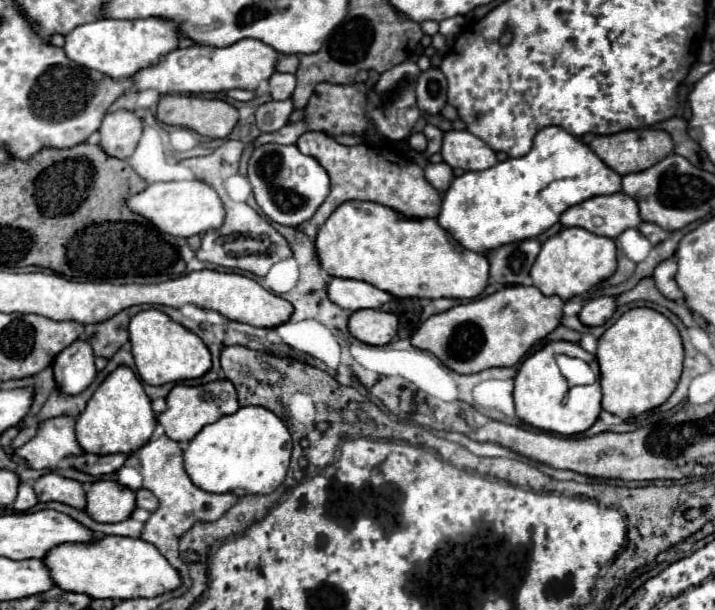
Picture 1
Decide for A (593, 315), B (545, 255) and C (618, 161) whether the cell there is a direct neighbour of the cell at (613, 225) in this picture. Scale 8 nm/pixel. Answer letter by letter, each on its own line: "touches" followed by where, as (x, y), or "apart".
A: apart
B: touches (589, 231)
C: apart

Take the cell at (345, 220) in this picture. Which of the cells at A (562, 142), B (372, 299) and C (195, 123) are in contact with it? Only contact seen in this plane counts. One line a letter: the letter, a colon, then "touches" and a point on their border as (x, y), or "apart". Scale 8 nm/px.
A: touches (456, 240)
B: touches (365, 281)
C: apart

